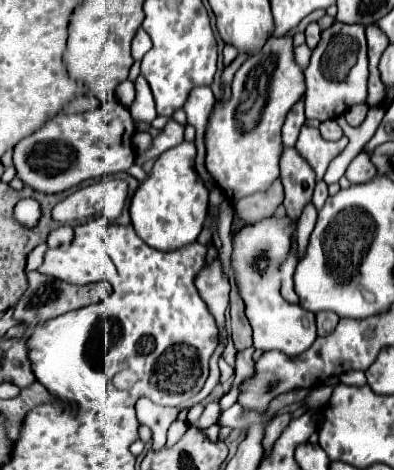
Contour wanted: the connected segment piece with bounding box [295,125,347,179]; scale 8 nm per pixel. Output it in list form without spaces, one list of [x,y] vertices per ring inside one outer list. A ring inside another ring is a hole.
[[[303,125],[295,147],[309,161],[309,165],[313,165],[313,169],[317,173],[317,179],[323,179],[323,175],[327,171],[327,165],[347,147],[347,137],[331,143],[331,141],[325,141],[321,137],[317,127]]]

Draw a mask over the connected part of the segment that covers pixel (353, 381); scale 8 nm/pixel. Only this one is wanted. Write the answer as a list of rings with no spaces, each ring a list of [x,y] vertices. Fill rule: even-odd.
[[[349,371],[347,375],[343,373],[343,375],[339,377],[339,381],[345,383],[345,385],[365,385],[365,383],[367,383],[367,381],[365,381],[365,375],[363,375],[361,371]]]

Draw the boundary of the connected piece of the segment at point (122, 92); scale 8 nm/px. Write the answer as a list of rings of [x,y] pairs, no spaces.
[[[127,79],[125,83],[119,83],[119,87],[117,87],[117,99],[129,107],[133,103],[133,97],[135,97],[135,85],[133,85],[133,81]]]

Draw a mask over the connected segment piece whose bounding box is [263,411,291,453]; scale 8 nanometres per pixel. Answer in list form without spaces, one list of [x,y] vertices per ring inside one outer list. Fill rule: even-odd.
[[[277,413],[277,417],[273,417],[273,421],[269,423],[269,427],[267,427],[267,433],[265,433],[265,441],[263,441],[263,445],[265,445],[265,453],[271,449],[271,445],[273,445],[273,441],[281,435],[281,431],[289,425],[289,421],[291,421],[291,413]]]

